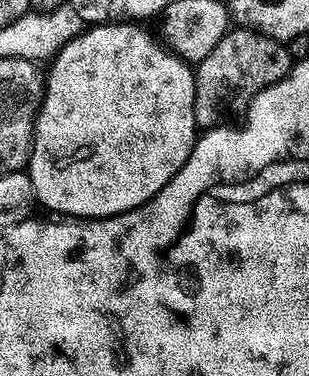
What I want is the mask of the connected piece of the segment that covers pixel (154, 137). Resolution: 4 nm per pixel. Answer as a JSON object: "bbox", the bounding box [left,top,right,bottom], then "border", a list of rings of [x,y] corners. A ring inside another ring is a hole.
{"bbox":[26,22,198,219],"border":[[[135,22],[126,23],[102,23],[89,26],[81,31],[78,37],[74,37],[51,60],[46,71],[46,90],[44,92],[44,104],[40,107],[40,113],[36,118],[36,138],[32,141],[32,155],[28,159],[26,174],[34,185],[36,202],[42,208],[49,207],[52,211],[61,211],[64,217],[77,219],[109,219],[111,215],[121,215],[140,207],[146,201],[150,201],[167,185],[186,165],[190,153],[194,149],[198,138],[198,128],[194,117],[194,89],[196,77],[193,68],[183,59],[172,54],[167,47],[158,42],[157,36],[148,31],[143,31],[143,26]]]}

